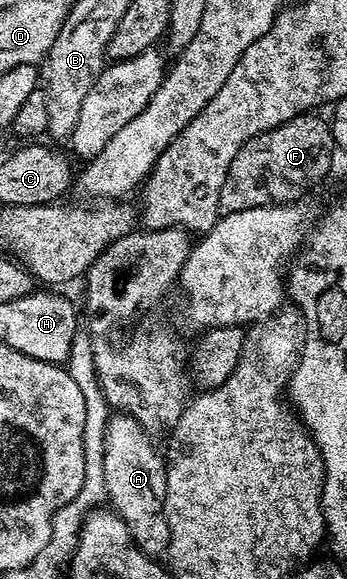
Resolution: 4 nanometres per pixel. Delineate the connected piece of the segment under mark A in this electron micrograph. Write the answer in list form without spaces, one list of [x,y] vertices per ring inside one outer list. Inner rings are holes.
[[[124,414],[110,415],[103,436],[103,449],[101,464],[103,472],[101,478],[106,482],[107,504],[117,517],[127,526],[127,530],[133,539],[133,545],[140,552],[160,561],[169,555],[169,543],[171,542],[171,530],[165,517],[165,495],[167,494],[166,463],[153,446],[152,437],[137,420]]]

